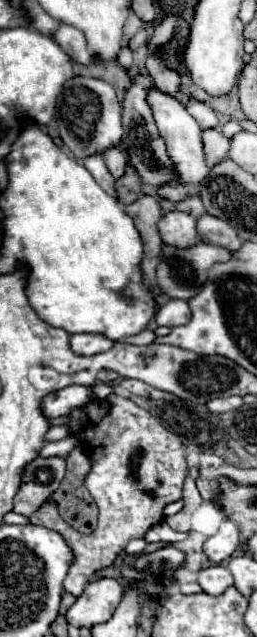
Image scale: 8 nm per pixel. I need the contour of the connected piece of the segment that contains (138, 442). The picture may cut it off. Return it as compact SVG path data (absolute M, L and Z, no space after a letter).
M113 392L107 396L107 402L107 414L93 426L95 436L83 442L83 452L91 462L85 486L99 508L97 530L81 534L61 518L57 504L51 500L29 518L31 524L57 530L65 536L67 544L71 544L75 564L69 568L63 586L75 598L81 596L95 572L113 566L115 558L125 552L129 540L143 538L149 528L163 522L163 508L183 498L183 482L187 478L187 456L177 434L163 428L157 418L129 398L121 398Z

